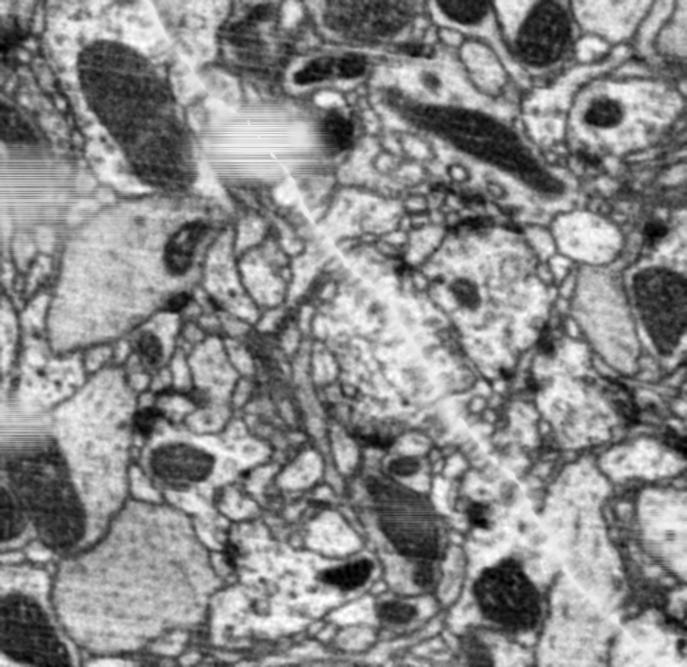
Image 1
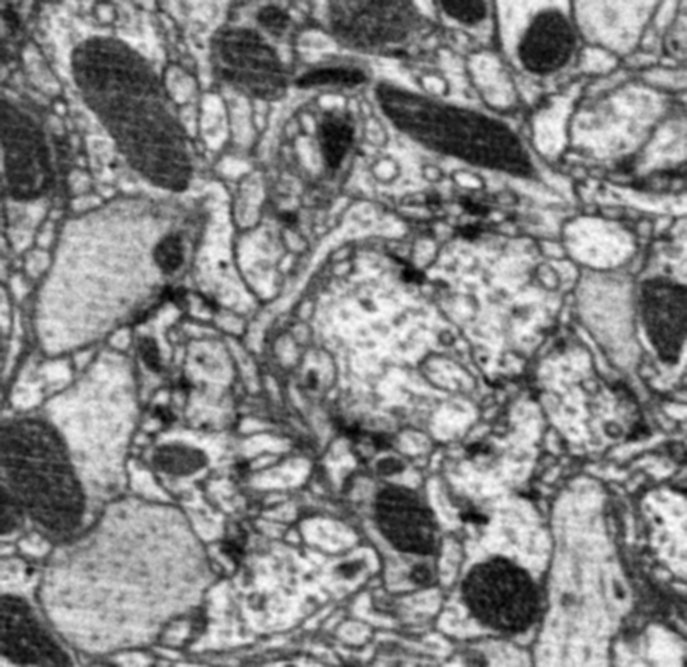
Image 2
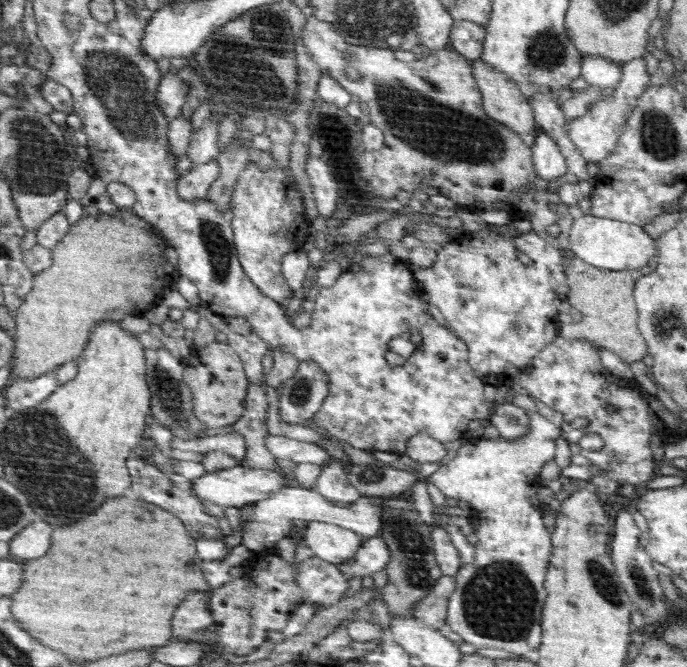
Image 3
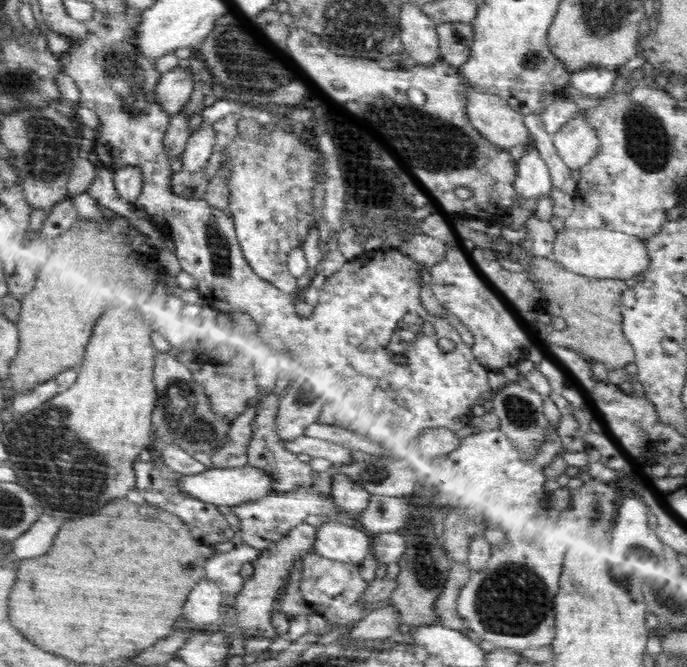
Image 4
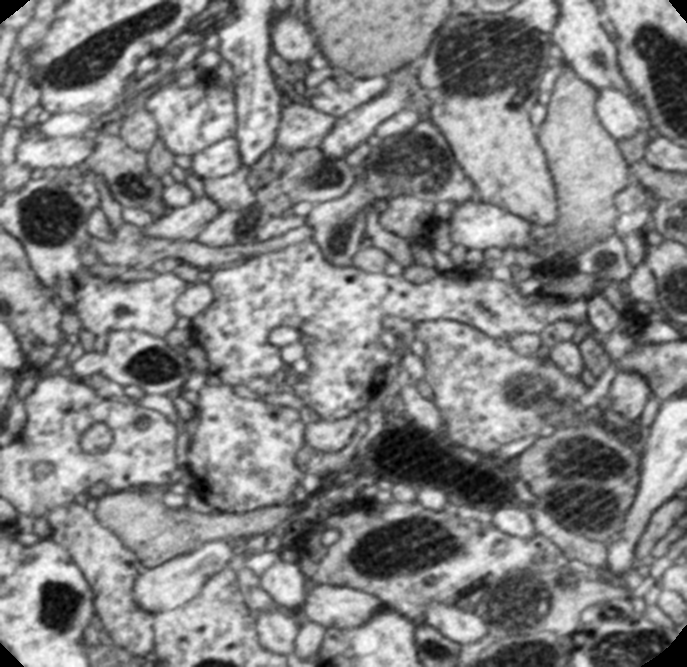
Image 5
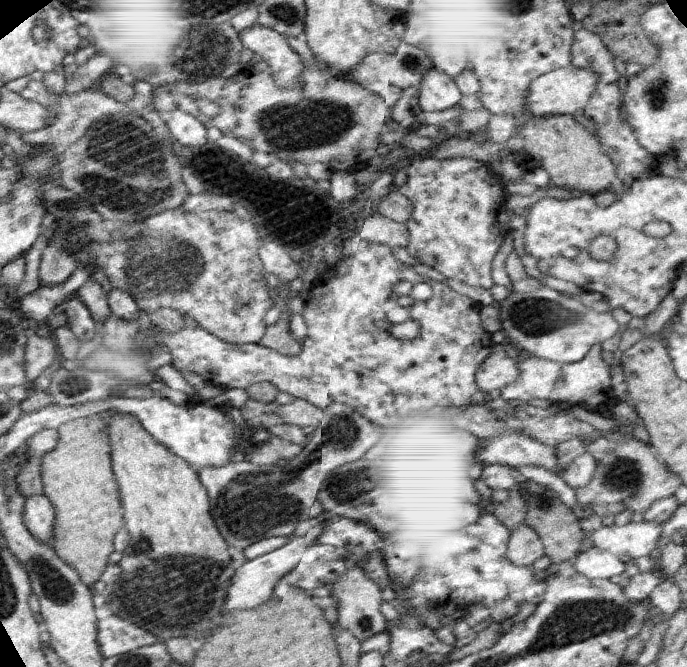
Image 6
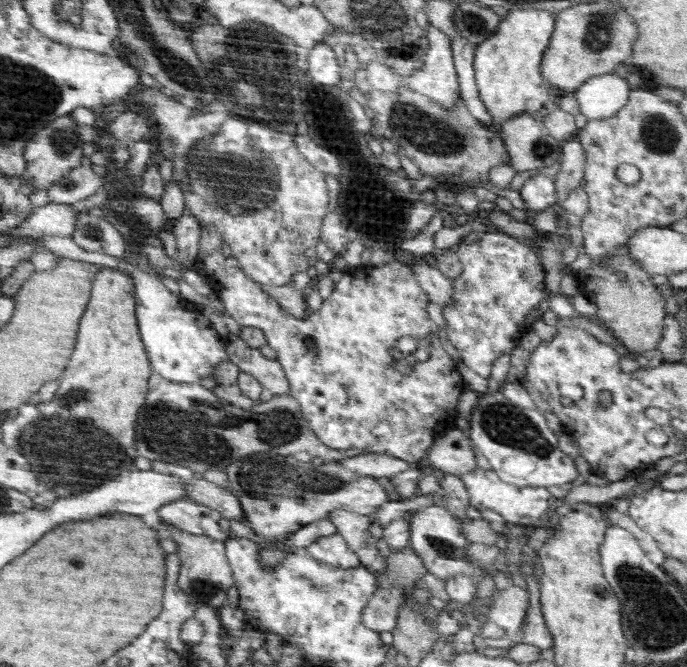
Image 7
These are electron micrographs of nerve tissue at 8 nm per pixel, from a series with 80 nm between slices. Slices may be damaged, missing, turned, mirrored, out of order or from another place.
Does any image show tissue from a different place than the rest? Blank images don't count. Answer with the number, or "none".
none

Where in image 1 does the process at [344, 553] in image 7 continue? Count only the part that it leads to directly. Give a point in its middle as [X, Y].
[327, 533]

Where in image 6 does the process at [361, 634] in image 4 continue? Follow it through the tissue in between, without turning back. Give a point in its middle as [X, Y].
[526, 546]

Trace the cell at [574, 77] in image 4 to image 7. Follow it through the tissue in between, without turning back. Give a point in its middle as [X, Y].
[601, 97]

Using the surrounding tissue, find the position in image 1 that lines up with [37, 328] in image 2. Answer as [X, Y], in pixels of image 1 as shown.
[41, 333]

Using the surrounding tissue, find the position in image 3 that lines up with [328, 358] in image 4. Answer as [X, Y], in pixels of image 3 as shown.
[325, 367]

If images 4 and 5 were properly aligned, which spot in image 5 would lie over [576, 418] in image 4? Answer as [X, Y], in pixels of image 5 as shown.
[107, 397]

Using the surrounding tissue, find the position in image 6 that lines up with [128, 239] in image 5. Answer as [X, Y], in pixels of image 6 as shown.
[548, 445]

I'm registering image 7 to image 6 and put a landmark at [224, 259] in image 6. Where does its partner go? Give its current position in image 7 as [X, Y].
[288, 202]

